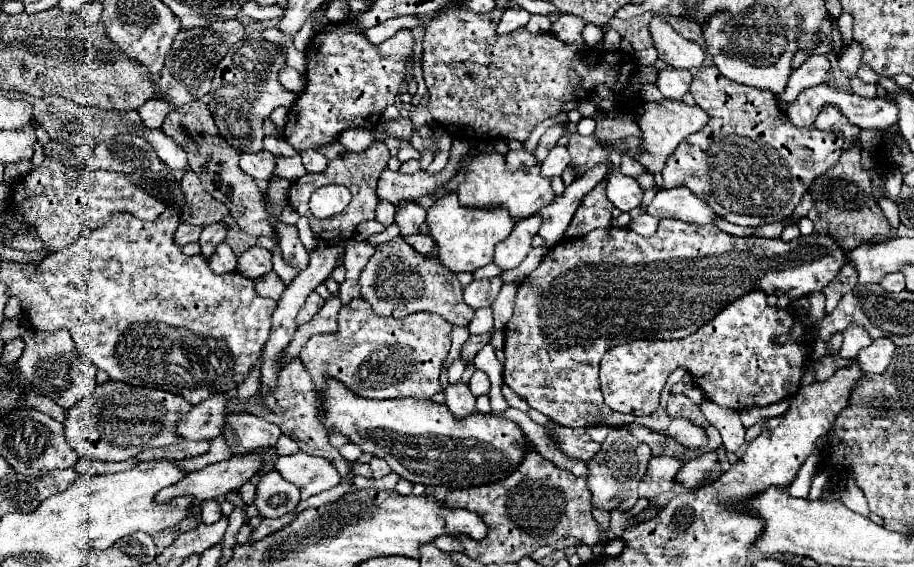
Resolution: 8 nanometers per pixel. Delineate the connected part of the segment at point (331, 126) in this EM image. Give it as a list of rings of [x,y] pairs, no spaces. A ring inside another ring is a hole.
[[[332,24],[328,26],[328,32],[316,34],[306,48],[308,86],[288,112],[288,122],[284,128],[286,142],[292,144],[292,148],[300,154],[304,150],[316,150],[320,146],[336,142],[338,136],[348,128],[376,128],[384,108],[394,104],[398,96],[398,90],[406,78],[406,64],[412,48],[412,30],[400,30],[380,46],[370,44],[360,32],[352,32],[350,28],[342,28],[340,24]]]

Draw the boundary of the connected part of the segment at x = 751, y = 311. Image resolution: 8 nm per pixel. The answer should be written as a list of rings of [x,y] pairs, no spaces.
[[[748,292],[746,296],[740,296],[740,300],[732,300],[726,308],[722,308],[714,320],[698,328],[694,334],[680,338],[680,340],[634,340],[620,346],[610,348],[602,360],[600,360],[600,388],[604,394],[606,404],[622,414],[634,414],[634,416],[650,416],[658,408],[660,390],[664,388],[666,378],[676,368],[686,368],[692,376],[694,384],[702,390],[704,398],[736,412],[744,412],[752,406],[768,406],[778,400],[792,398],[800,390],[802,374],[806,372],[806,364],[810,360],[810,346],[812,338],[802,336],[800,342],[790,338],[786,344],[778,346],[772,342],[774,334],[788,334],[792,332],[796,324],[794,314],[788,308],[770,306],[766,302],[764,292]]]

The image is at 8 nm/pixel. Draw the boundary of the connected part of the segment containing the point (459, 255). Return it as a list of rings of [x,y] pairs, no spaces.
[[[454,192],[434,202],[434,206],[428,210],[426,222],[430,226],[430,236],[434,238],[434,242],[438,242],[438,248],[440,248],[438,260],[454,274],[474,272],[490,264],[494,260],[494,246],[502,242],[516,224],[508,214],[508,208],[504,206],[468,208],[458,204]]]

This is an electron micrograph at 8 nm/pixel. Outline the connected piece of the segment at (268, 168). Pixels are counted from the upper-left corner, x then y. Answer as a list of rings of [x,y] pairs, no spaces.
[[[262,150],[258,154],[242,154],[240,156],[240,170],[254,180],[268,180],[274,170],[274,154]]]

